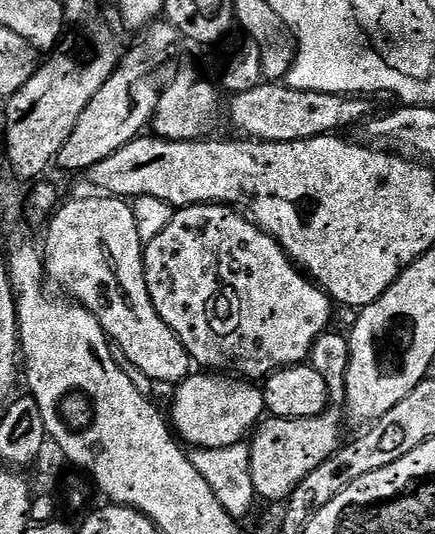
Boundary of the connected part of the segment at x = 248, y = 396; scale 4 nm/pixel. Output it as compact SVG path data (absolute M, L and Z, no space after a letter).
M192 373L174 389L171 415L174 431L184 443L189 442L195 448L217 449L240 443L264 415L264 391L231 374L198 373Z

